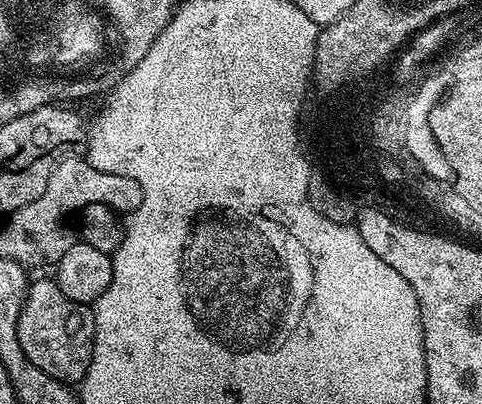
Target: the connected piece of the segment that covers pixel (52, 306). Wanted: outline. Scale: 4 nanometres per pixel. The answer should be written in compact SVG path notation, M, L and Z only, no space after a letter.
M53 278L38 279L35 283L33 280L26 288L26 300L20 309L18 336L24 353L28 353L28 361L32 361L36 369L44 369L48 377L61 383L81 384L92 361L94 308L64 297Z

